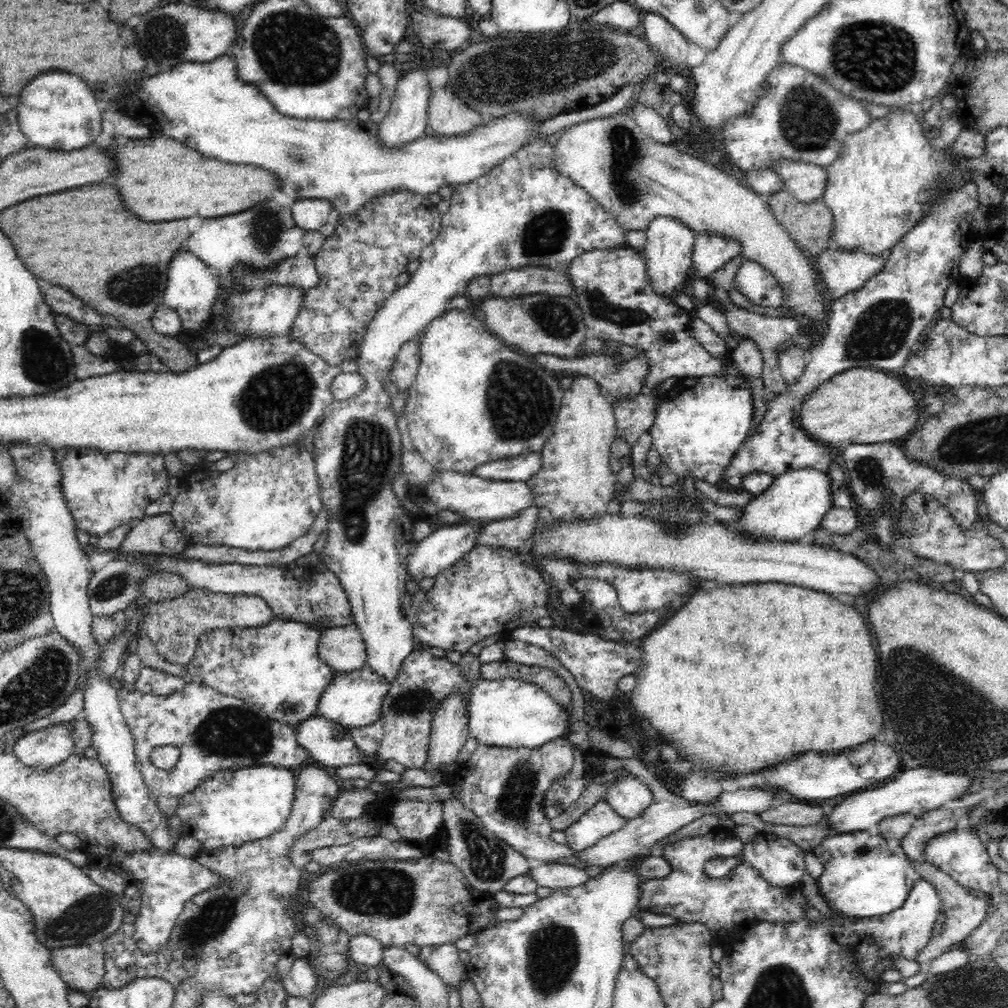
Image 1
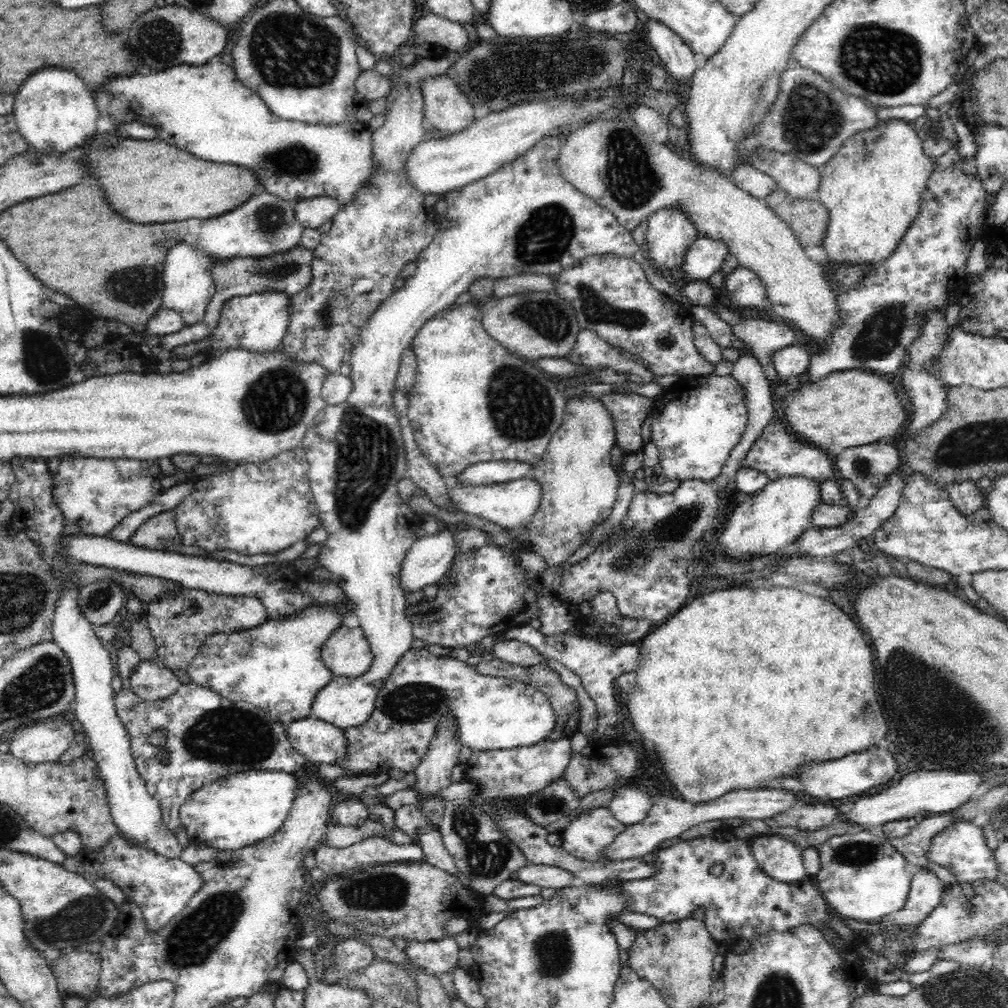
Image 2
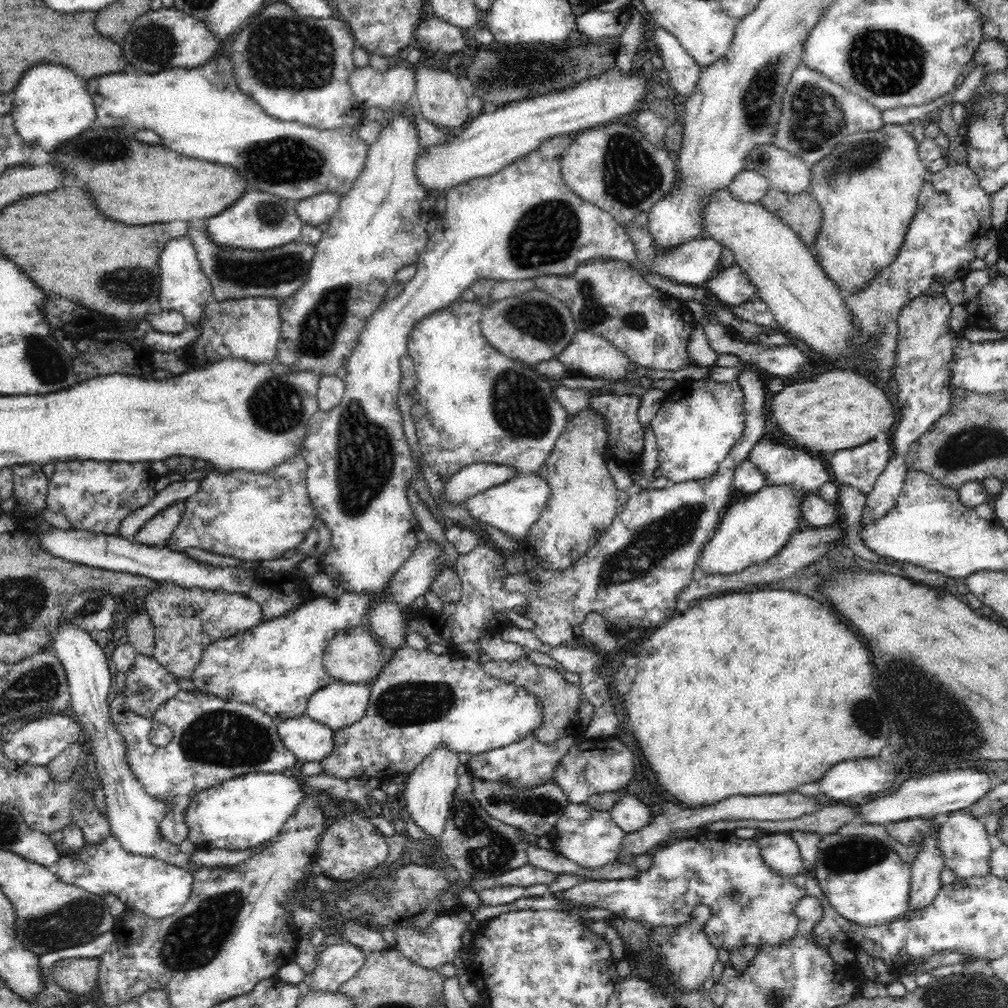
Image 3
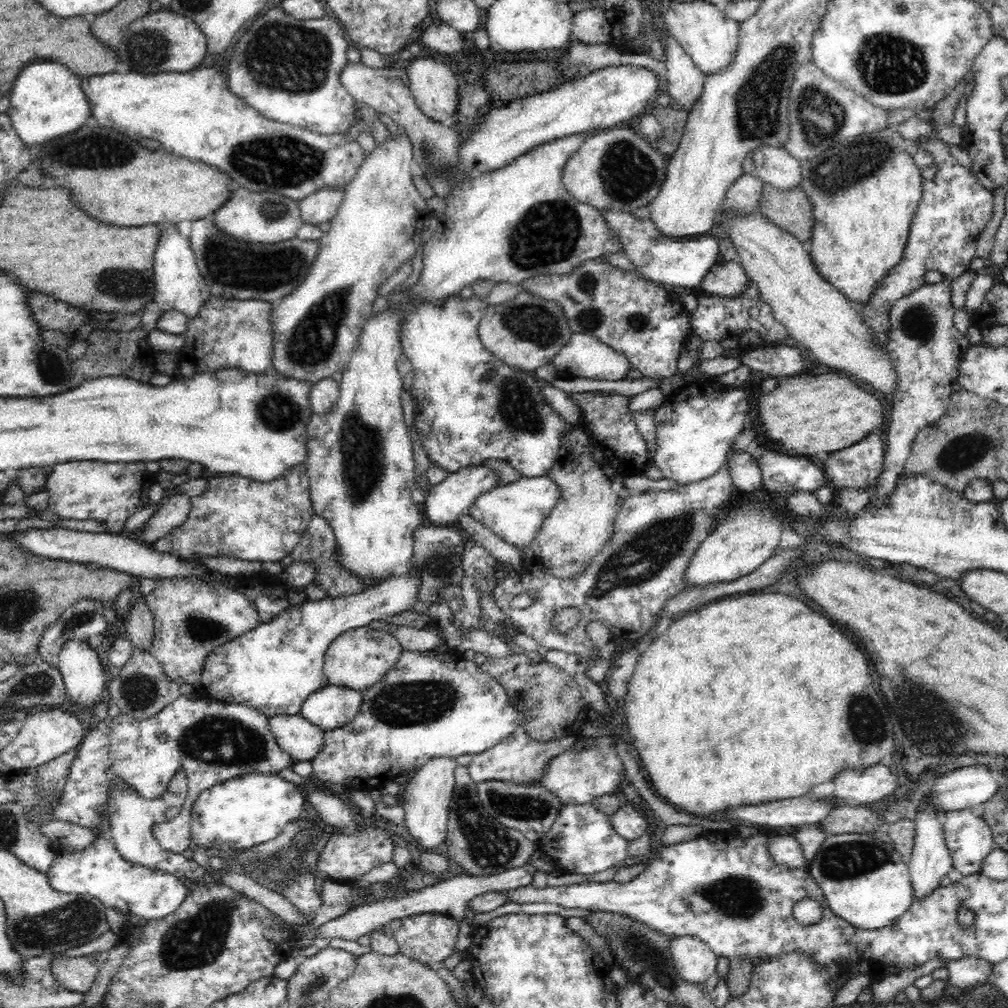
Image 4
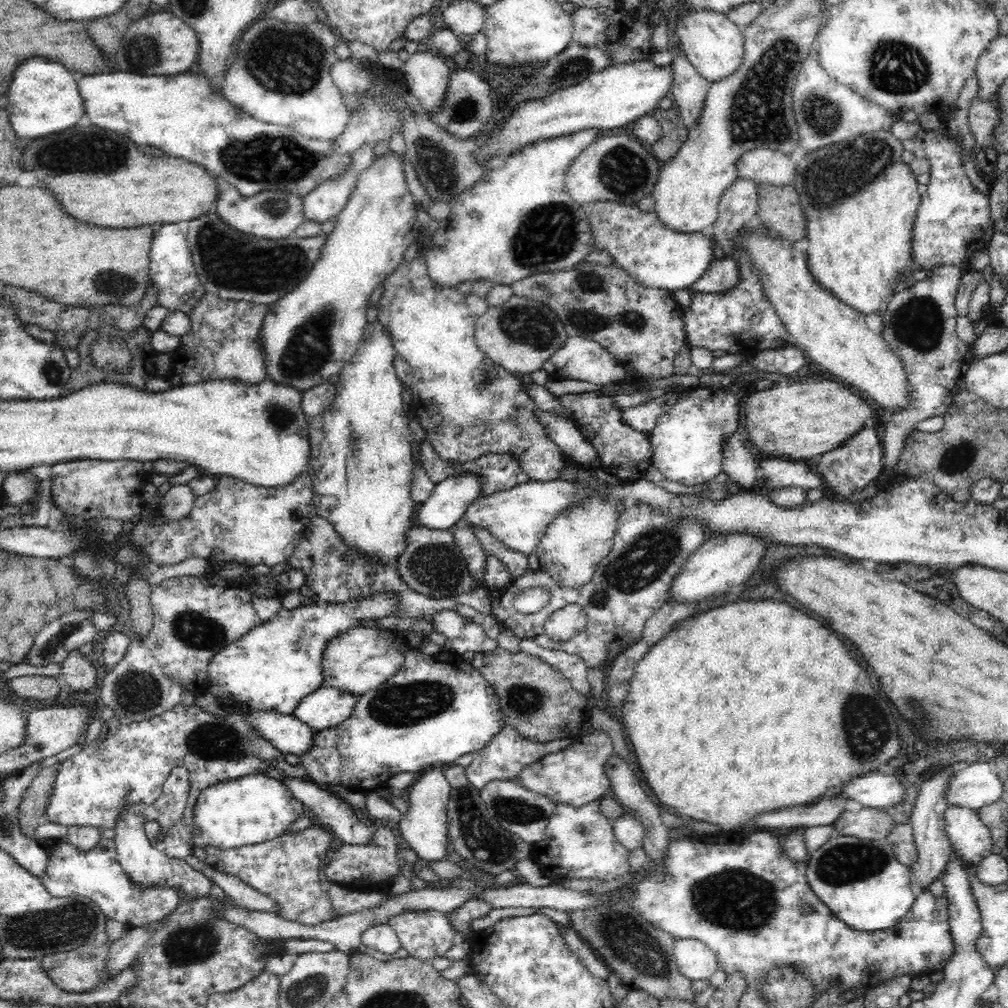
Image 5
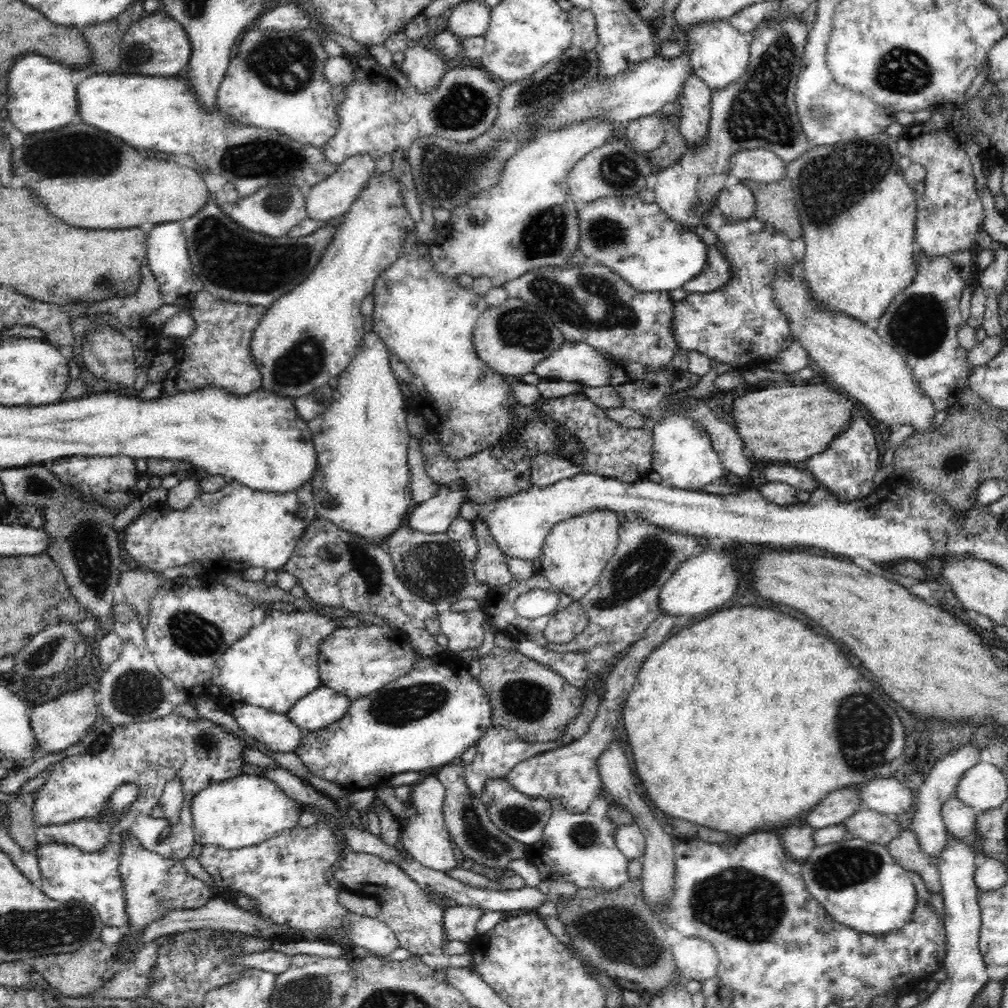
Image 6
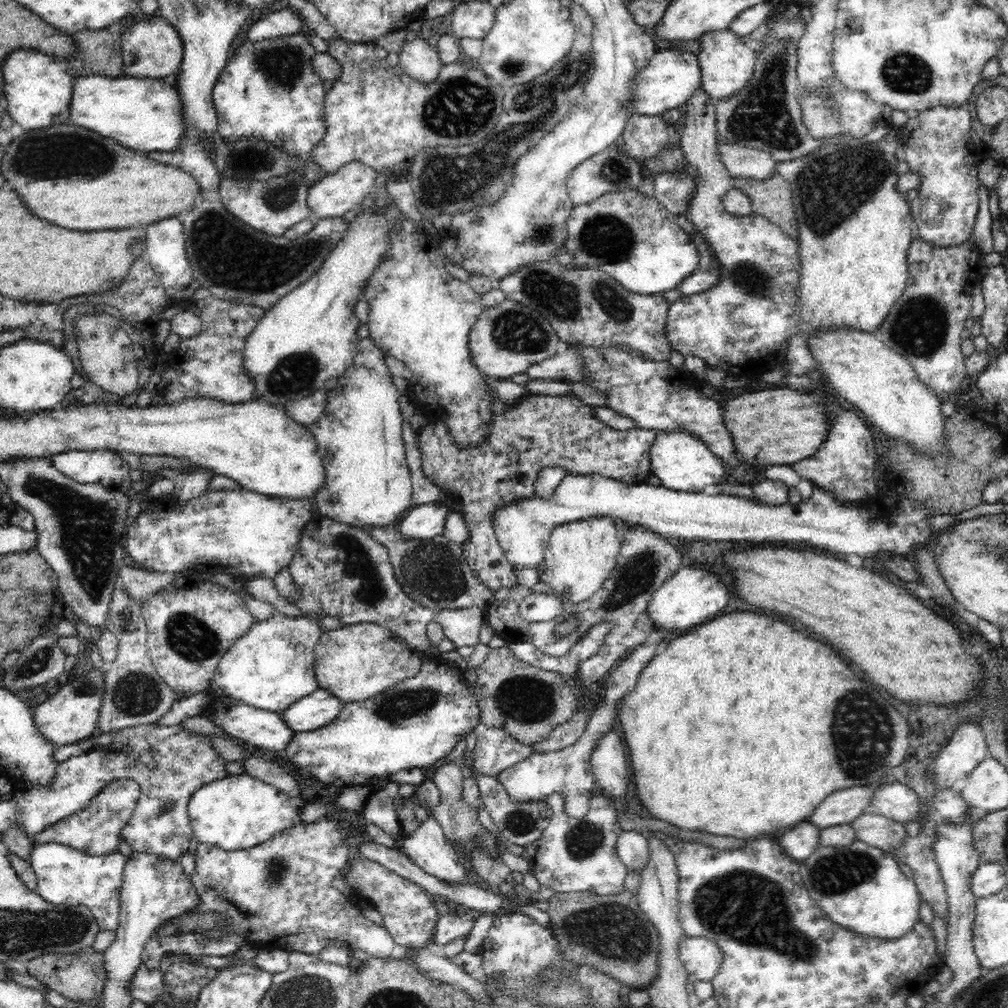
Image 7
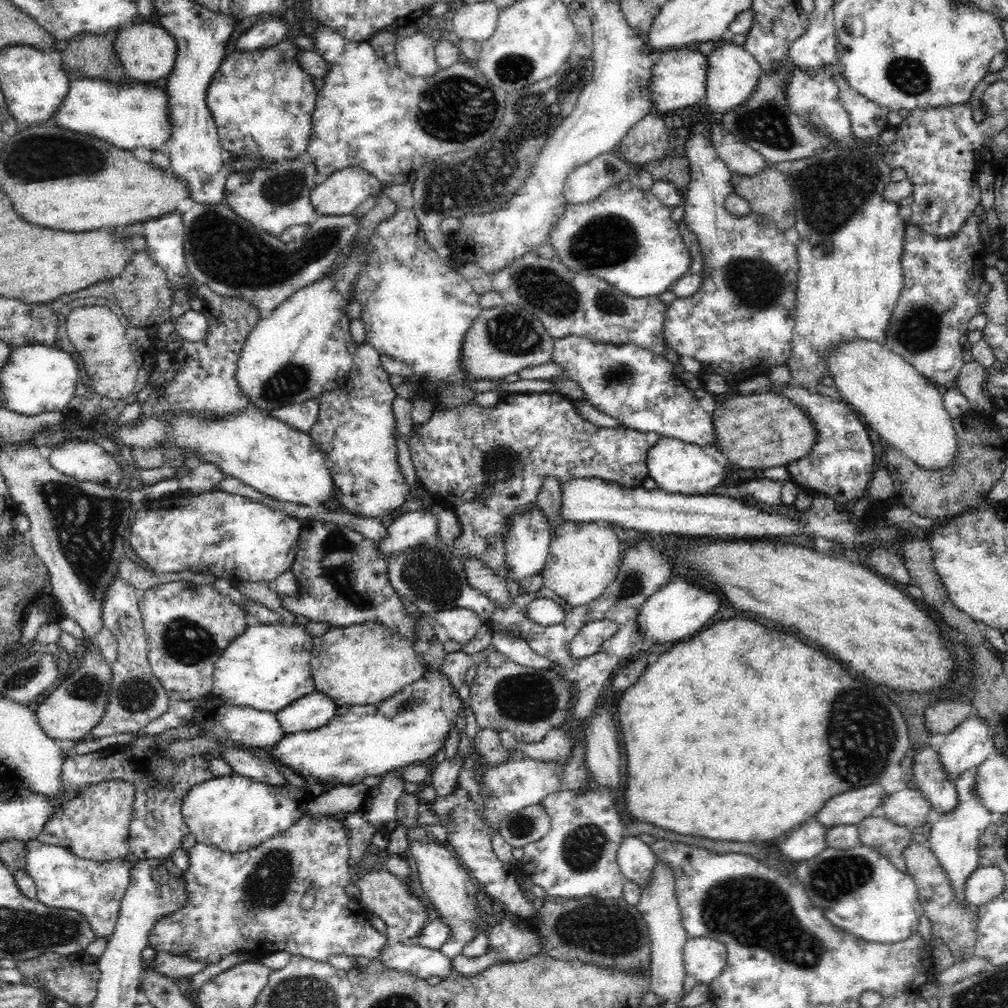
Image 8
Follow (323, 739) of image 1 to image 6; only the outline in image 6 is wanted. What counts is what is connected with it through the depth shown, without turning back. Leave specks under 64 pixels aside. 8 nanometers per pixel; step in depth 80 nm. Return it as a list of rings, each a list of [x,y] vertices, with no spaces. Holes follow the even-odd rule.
[[[254,705],[236,706],[231,714],[234,720],[238,722],[238,726],[247,736],[257,745],[264,745],[266,750],[275,752],[295,752],[299,746],[302,746],[302,738],[306,732],[296,723],[292,722],[287,714],[280,714],[266,710]]]

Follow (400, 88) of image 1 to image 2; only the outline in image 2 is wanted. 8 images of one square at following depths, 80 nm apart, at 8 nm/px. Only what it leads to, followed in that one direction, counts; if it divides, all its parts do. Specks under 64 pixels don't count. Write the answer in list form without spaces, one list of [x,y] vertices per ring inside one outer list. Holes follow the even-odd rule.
[[[402,88],[400,94],[390,102],[390,110],[386,110],[385,121],[372,135],[374,159],[376,159],[376,182],[370,188],[362,188],[351,204],[341,206],[333,216],[330,230],[326,232],[320,244],[313,250],[312,284],[298,292],[293,298],[293,313],[288,321],[288,332],[282,338],[282,346],[286,353],[300,361],[321,363],[331,373],[339,371],[343,362],[349,362],[352,351],[359,346],[363,329],[372,314],[379,310],[382,302],[394,292],[394,284],[408,262],[417,262],[419,254],[436,236],[441,220],[428,205],[424,204],[426,195],[413,188],[403,178],[405,156],[417,143],[422,142],[422,135],[427,125],[424,118],[423,92],[414,88]],[[358,279],[372,280],[372,288],[352,288]]]

